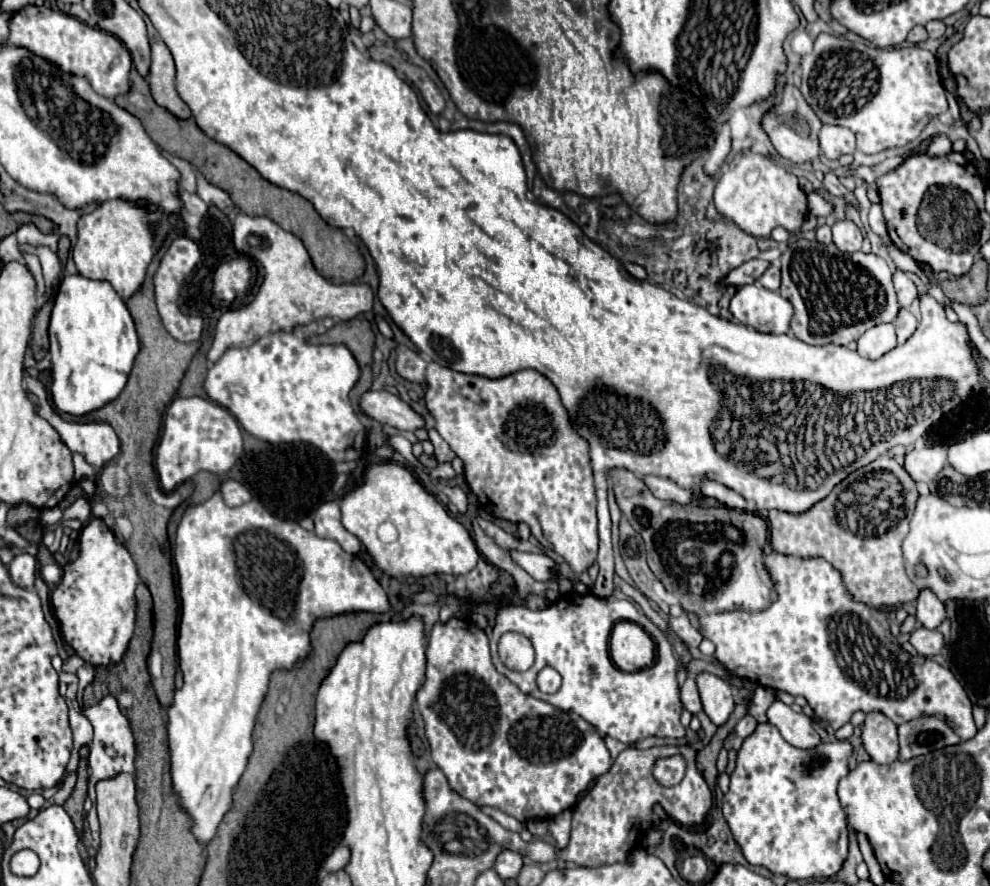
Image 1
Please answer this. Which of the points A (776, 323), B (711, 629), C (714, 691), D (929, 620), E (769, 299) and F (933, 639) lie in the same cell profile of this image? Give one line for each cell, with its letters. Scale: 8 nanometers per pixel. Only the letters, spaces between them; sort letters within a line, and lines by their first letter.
A E
B
C
D
F

